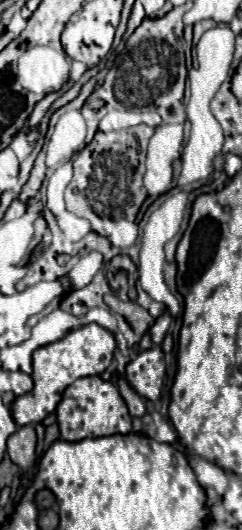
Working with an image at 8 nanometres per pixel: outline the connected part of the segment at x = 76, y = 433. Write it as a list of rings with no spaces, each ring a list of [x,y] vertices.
[[[80,377],[72,385],[64,389],[62,401],[56,407],[56,421],[60,427],[62,439],[80,441],[86,437],[104,437],[114,433],[130,433],[132,431],[132,417],[124,399],[118,393],[118,387],[102,377]]]

